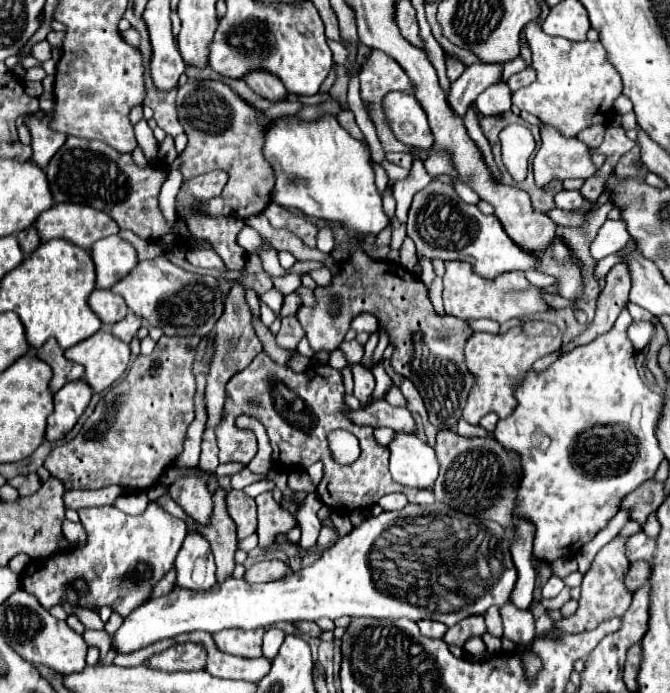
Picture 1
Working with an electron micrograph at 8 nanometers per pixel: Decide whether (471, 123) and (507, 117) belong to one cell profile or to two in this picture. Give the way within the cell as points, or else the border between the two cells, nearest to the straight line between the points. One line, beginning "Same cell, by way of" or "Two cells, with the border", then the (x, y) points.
Two cells, with the border (474, 110), (477, 119), (479, 120), (480, 128), (482, 129), (484, 136), (488, 139), (491, 148)

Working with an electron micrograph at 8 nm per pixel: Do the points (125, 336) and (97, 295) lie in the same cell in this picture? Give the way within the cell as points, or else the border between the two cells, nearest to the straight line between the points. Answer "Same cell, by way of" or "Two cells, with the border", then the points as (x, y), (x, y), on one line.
Two cells, with the border (109, 327), (112, 327), (114, 324), (116, 324), (116, 322), (123, 320), (128, 315), (129, 311)

